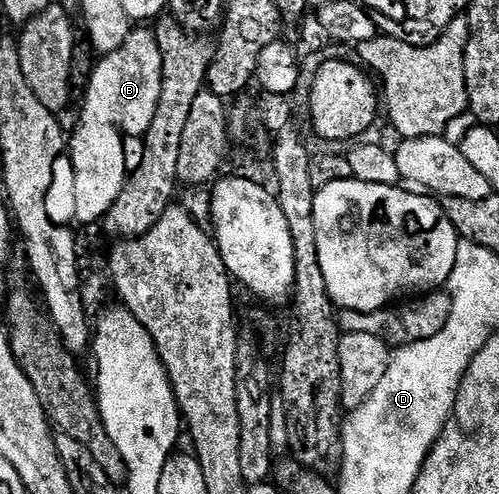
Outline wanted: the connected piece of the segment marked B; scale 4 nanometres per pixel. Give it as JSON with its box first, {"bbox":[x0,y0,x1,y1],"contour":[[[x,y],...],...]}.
{"bbox":[68,27,162,224],"contour":[[[135,27],[120,50],[99,60],[86,88],[78,129],[68,140],[68,160],[70,156],[74,167],[74,212],[82,224],[99,223],[121,198],[128,179],[126,140],[141,141],[147,135],[162,90],[162,54],[149,27]]]}

